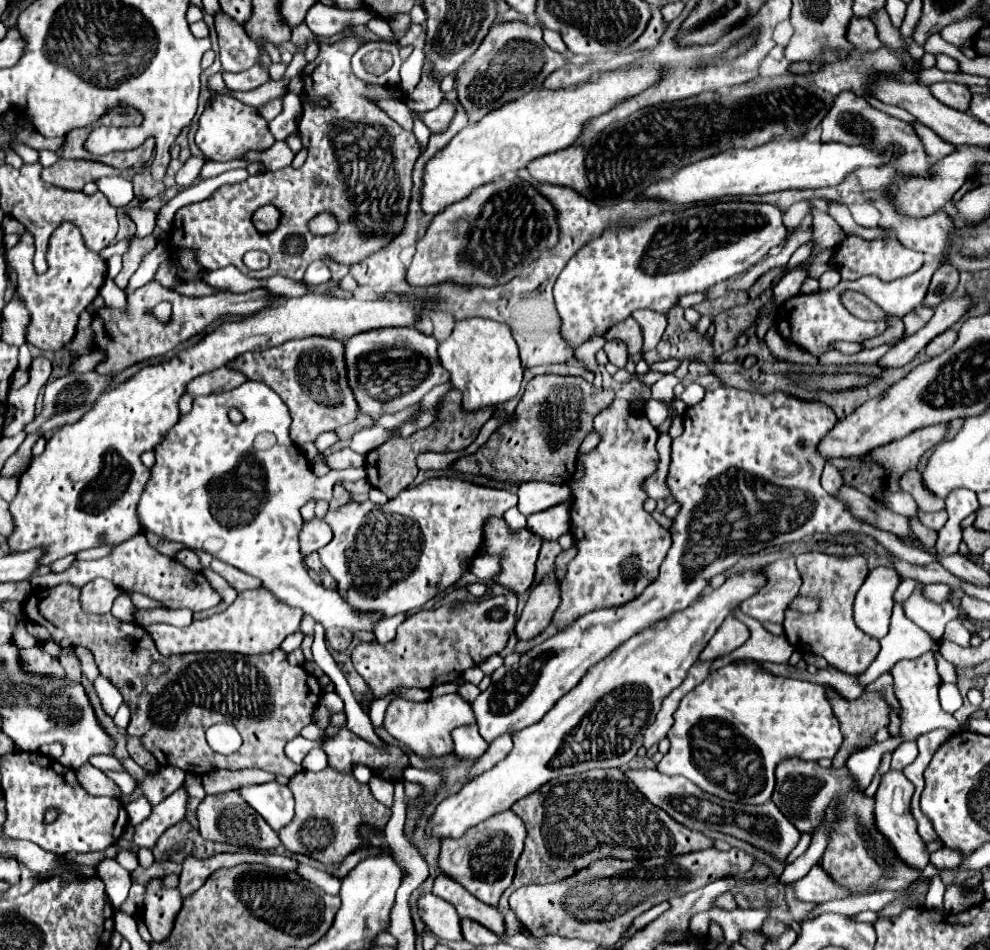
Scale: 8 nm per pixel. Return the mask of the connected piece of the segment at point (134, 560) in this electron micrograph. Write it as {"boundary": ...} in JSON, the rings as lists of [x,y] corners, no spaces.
{"boundary":[[[144,533],[134,535],[132,539],[124,541],[120,547],[116,547],[112,551],[110,557],[104,557],[98,561],[74,561],[62,573],[46,571],[44,575],[32,577],[32,585],[34,587],[54,587],[60,583],[72,583],[74,587],[82,587],[86,581],[92,581],[96,577],[104,577],[128,591],[140,591],[140,593],[160,601],[166,609],[190,609],[196,613],[196,611],[206,611],[210,607],[216,607],[222,601],[220,595],[210,587],[210,583],[206,581],[204,575],[192,573],[184,565],[158,553],[152,545],[148,545]]]}

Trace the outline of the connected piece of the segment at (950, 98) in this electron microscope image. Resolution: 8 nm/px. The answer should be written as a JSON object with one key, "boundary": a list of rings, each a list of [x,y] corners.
{"boundary":[[[942,81],[942,83],[932,83],[930,91],[938,101],[942,101],[944,105],[948,105],[952,109],[968,111],[968,107],[970,107],[972,93],[966,85],[952,83],[952,81]]]}

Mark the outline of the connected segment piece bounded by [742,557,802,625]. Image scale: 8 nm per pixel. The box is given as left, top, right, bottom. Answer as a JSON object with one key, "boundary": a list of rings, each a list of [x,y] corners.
{"boundary":[[[794,557],[778,559],[766,567],[762,567],[768,585],[764,585],[756,595],[748,597],[742,603],[742,611],[760,623],[778,623],[784,621],[786,605],[798,595],[802,585],[800,573],[796,569]]]}

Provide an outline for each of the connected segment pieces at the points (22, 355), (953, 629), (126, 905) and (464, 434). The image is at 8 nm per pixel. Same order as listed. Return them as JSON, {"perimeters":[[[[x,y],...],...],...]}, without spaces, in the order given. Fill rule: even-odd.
{"perimeters":[[[[26,343],[19,347],[18,363],[18,370],[29,371],[32,357]]],[[[950,621],[946,625],[944,639],[949,641],[959,641],[960,645],[963,647],[970,647],[971,635],[959,621]]],[[[133,882],[126,901],[118,909],[115,909],[115,911],[124,911],[127,914],[132,915],[133,912],[141,909],[139,907],[143,906],[144,894],[145,886]]],[[[450,389],[444,395],[444,401],[438,409],[438,417],[436,421],[426,427],[426,429],[418,429],[416,433],[412,433],[410,437],[390,437],[386,443],[382,443],[380,447],[376,447],[374,451],[370,451],[366,455],[366,473],[368,473],[368,481],[372,487],[384,491],[388,495],[388,499],[394,499],[402,489],[406,489],[416,473],[416,457],[420,453],[426,451],[436,451],[436,453],[444,453],[444,451],[460,451],[466,449],[478,435],[480,427],[492,417],[492,407],[490,409],[482,409],[482,411],[472,411],[472,413],[464,413],[460,409],[460,391]]]]}

